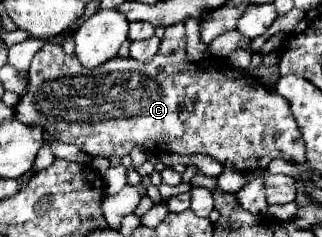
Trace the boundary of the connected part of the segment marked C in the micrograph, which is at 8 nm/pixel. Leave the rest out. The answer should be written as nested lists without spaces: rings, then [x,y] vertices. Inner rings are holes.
[[[174,24],[166,28],[158,54],[152,62],[140,66],[132,72],[104,72],[102,66],[86,70],[80,66],[76,56],[66,56],[60,44],[46,42],[34,56],[30,64],[28,92],[16,106],[16,118],[28,126],[38,126],[44,132],[44,142],[64,142],[76,144],[82,152],[90,156],[124,156],[130,154],[134,146],[142,146],[156,154],[208,154],[218,160],[224,168],[238,172],[254,172],[258,168],[268,168],[274,158],[284,158],[294,164],[306,162],[304,140],[300,138],[300,128],[292,118],[288,102],[258,84],[248,72],[236,72],[226,68],[216,60],[204,60],[198,64],[186,58],[186,32],[184,24]]]

